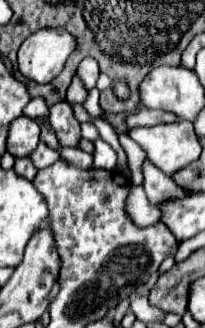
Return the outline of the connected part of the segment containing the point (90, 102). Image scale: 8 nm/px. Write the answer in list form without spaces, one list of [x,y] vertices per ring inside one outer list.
[[[94,87],[94,89],[90,89],[90,91],[88,91],[86,101],[82,103],[82,105],[84,105],[84,109],[86,109],[86,111],[88,111],[92,117],[104,117],[102,107],[98,105],[98,95],[100,95],[100,91]]]

